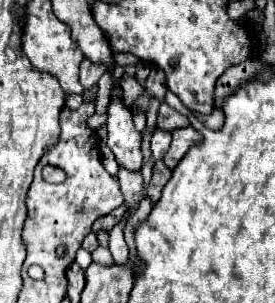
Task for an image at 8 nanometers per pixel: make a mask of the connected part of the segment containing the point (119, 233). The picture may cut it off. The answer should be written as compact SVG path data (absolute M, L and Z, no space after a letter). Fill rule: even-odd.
M131 210L131 212L127 212L123 218L121 218L121 222L111 230L111 240L109 240L109 250L111 250L111 254L113 254L113 260L115 260L115 264L119 264L119 266L123 266L123 264L129 264L129 248L127 248L127 242L125 242L125 236L123 236L123 230L125 230L125 226L127 226L127 220L129 220L129 216L133 214L135 210Z

